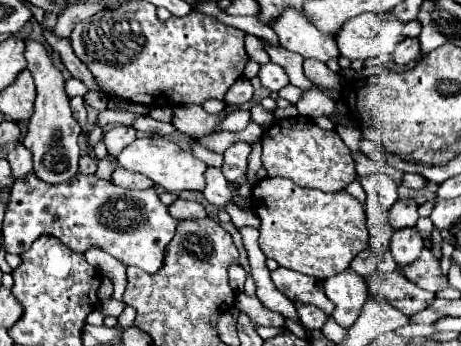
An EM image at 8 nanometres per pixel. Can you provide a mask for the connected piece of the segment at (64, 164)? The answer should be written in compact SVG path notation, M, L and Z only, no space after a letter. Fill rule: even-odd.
M26 39L26 61L28 61L28 71L34 77L36 83L36 109L34 115L30 117L28 123L28 135L24 137L22 143L30 147L32 159L34 159L34 173L46 181L46 183L68 183L68 179L74 179L74 173L78 173L78 135L82 133L80 125L76 123L72 111L70 111L70 97L64 91L64 79L54 61L50 59L48 51L32 41Z

